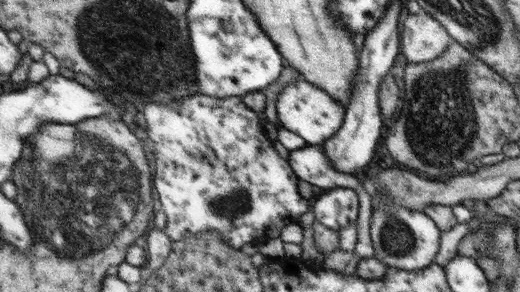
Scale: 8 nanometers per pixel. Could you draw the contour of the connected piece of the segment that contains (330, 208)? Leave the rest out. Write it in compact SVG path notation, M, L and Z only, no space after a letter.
M349 188L325 189L314 200L315 220L339 232L359 217L359 196Z

